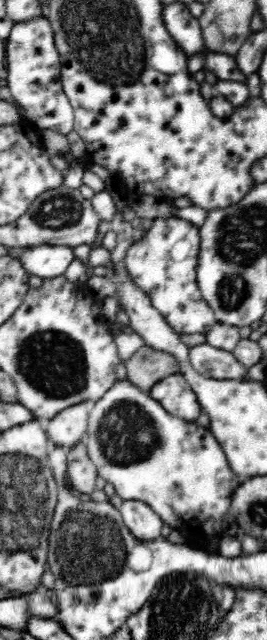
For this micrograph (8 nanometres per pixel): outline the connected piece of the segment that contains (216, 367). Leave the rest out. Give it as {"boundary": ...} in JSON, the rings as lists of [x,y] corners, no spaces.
{"boundary":[[[206,343],[189,348],[192,368],[200,375],[218,380],[251,380],[248,367],[234,357],[233,352],[216,349]]]}

